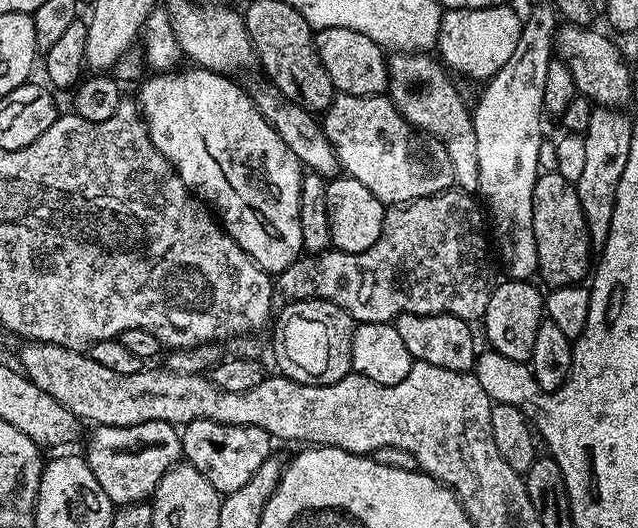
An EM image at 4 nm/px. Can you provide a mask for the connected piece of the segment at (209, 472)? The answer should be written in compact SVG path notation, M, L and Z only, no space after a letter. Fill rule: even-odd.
M190 421L181 430L182 456L212 487L225 495L240 491L256 471L260 463L272 456L272 438L267 429L251 425L225 425L219 421Z

